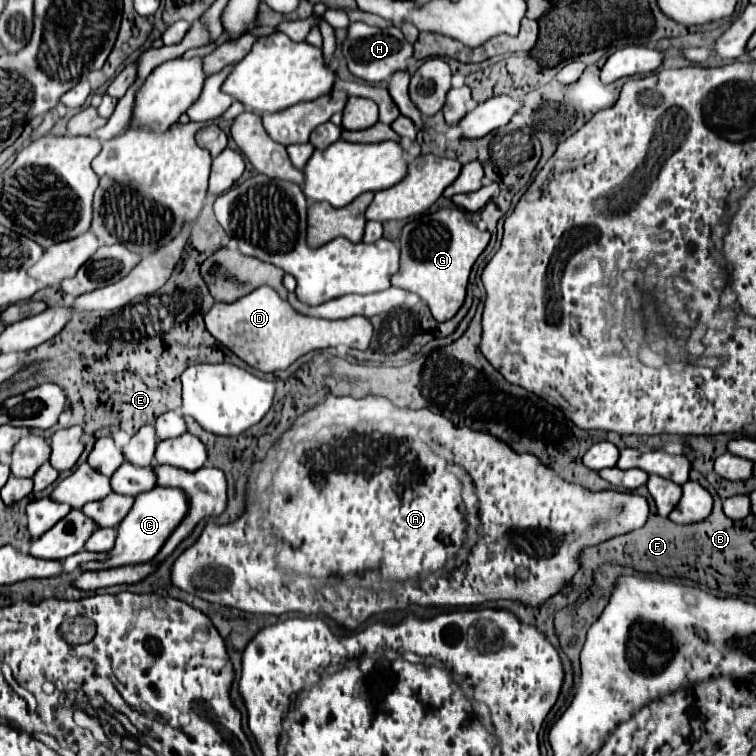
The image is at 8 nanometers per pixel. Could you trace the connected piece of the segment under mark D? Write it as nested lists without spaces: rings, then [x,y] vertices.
[[[258,287],[256,291],[234,303],[216,303],[206,313],[206,329],[216,341],[236,353],[242,361],[264,373],[288,369],[298,357],[314,349],[338,345],[368,349],[372,339],[372,323],[366,317],[358,315],[338,321],[308,317],[294,311],[294,307],[288,301],[280,299],[278,293],[270,287]]]

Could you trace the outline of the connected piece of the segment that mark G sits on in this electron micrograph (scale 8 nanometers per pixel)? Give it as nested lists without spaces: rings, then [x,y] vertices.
[[[440,209],[408,221],[400,235],[400,269],[392,275],[392,285],[420,295],[436,321],[448,321],[462,307],[466,285],[474,261],[490,241],[488,231],[480,231],[466,221],[460,209]]]

